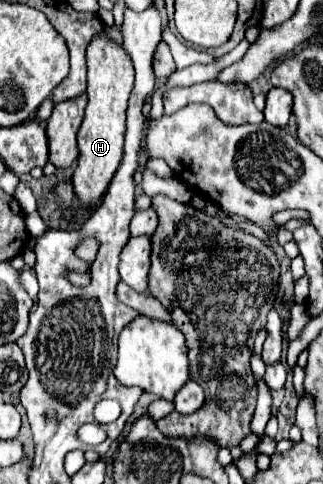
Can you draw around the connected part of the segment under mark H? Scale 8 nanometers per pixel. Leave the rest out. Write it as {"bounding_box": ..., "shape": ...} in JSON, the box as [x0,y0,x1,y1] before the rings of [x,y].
{"bounding_box":[73,26,133,206],"shape":[[[109,26],[97,32],[87,48],[87,108],[85,118],[77,134],[79,142],[79,164],[73,172],[73,190],[77,198],[91,206],[99,202],[101,194],[109,186],[123,158],[123,132],[125,132],[125,110],[129,92],[133,88],[133,64],[123,44],[115,44],[109,38]]]}

